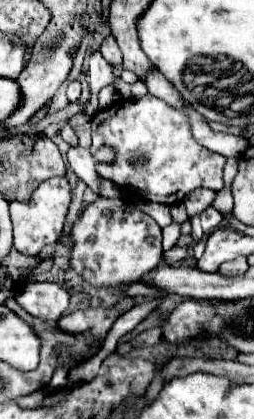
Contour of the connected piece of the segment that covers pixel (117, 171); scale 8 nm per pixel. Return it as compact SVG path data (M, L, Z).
M144 95L136 101L122 101L110 109L98 111L92 119L92 131L92 153L102 145L110 145L118 153L114 165L96 163L98 175L138 193L146 201L176 205L198 187L214 191L224 187L222 169L226 157L210 153L198 145L194 137L190 137L186 117L158 101L154 95Z

